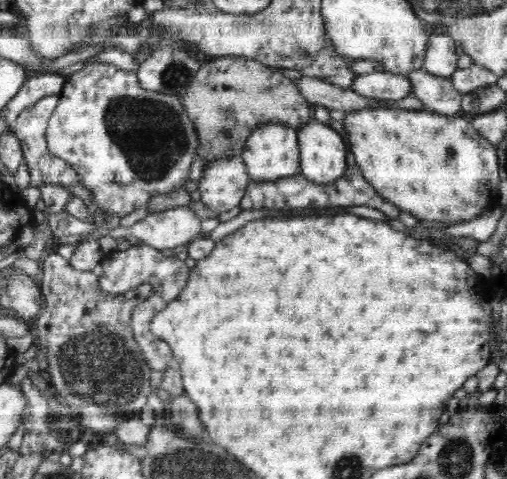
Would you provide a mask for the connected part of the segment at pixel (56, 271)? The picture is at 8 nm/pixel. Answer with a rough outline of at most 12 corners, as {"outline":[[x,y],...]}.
{"outline":[[55,249],[35,331],[50,386],[113,433],[151,393],[132,329],[151,284],[107,294]]}

